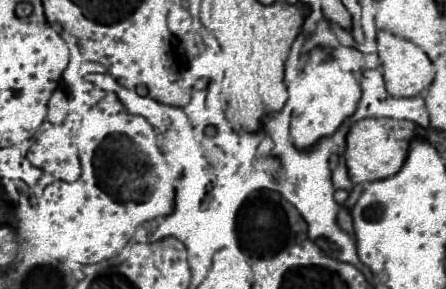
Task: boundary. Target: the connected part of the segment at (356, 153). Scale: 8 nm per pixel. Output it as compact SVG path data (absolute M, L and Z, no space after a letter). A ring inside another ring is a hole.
M365 117L363 121L357 121L351 125L347 133L347 151L345 151L345 163L349 169L349 181L351 183L365 183L365 181L377 181L395 175L405 161L409 141L415 135L429 137L427 131L419 129L417 125L411 125L411 121L397 121L397 119L385 119L385 117Z

